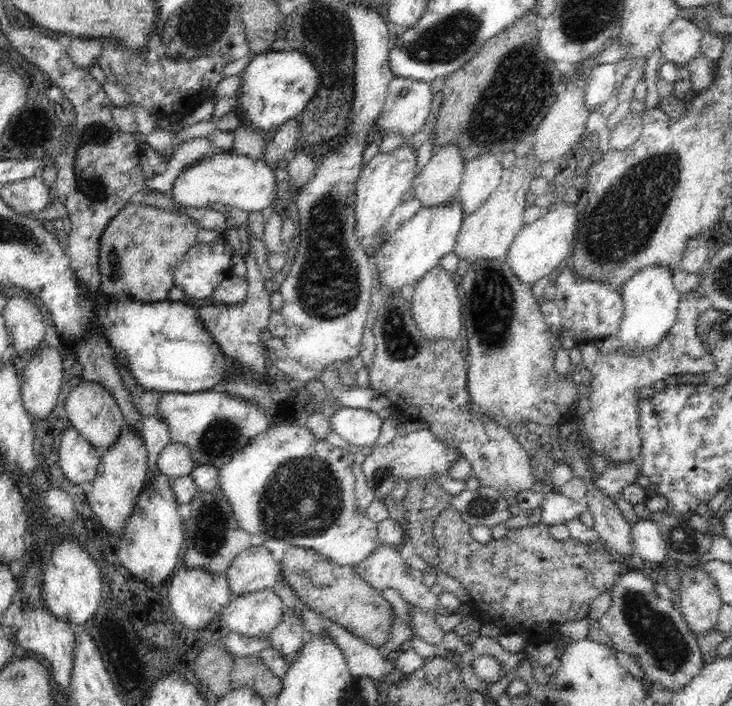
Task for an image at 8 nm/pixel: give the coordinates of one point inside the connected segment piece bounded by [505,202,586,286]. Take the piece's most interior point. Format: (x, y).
(540, 247)

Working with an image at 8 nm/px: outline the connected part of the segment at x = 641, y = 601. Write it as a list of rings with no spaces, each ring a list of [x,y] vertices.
[[[628,571],[611,589],[612,606],[598,622],[617,651],[630,654],[641,665],[641,670],[645,672],[645,679],[651,684],[659,682],[666,690],[682,690],[682,687],[687,686],[698,676],[706,662],[703,661],[699,644],[694,635],[688,631],[681,612],[672,605],[670,599],[664,600],[656,594],[655,584],[656,582],[646,578],[642,571]]]

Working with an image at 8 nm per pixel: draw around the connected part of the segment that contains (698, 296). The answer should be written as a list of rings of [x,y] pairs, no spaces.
[[[700,290],[694,292],[681,293],[676,322],[672,328],[666,332],[666,336],[660,340],[657,348],[645,351],[640,355],[636,353],[626,353],[624,347],[618,346],[609,354],[602,354],[593,342],[582,342],[578,345],[581,350],[583,366],[590,371],[592,382],[585,394],[590,399],[590,410],[582,415],[579,420],[582,421],[583,430],[588,436],[593,448],[605,458],[606,463],[632,462],[641,454],[641,434],[639,429],[639,402],[638,390],[643,386],[658,388],[663,385],[668,375],[698,375],[710,372],[715,367],[714,358],[704,349],[704,343],[700,340],[697,333],[697,320],[700,316],[700,310],[705,306],[705,299]]]

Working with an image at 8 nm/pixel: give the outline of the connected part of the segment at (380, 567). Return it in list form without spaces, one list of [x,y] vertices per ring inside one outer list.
[[[380,542],[379,545],[374,548],[372,555],[368,556],[366,560],[356,566],[354,569],[356,575],[360,576],[375,590],[381,593],[388,589],[392,589],[395,592],[397,591],[404,601],[414,604],[423,612],[431,614],[431,616],[436,616],[436,614],[438,614],[438,608],[440,608],[438,596],[430,592],[428,586],[423,584],[423,573],[412,569],[406,561],[402,560],[400,553],[397,547]]]

